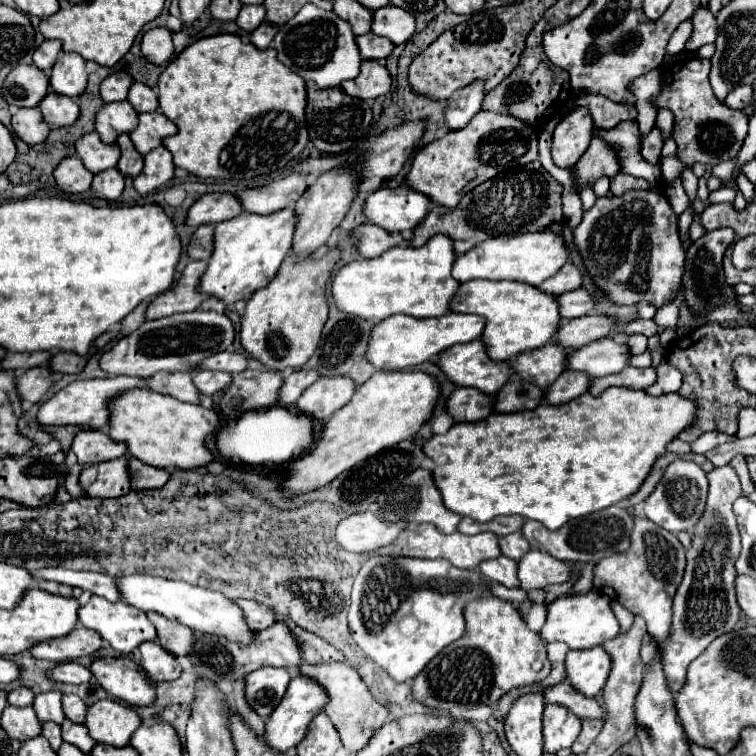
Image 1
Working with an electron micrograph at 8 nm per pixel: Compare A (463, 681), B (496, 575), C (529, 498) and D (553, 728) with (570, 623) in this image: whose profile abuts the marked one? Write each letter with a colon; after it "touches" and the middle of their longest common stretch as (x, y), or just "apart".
A: touches (542, 639)
B: apart
C: apart
D: apart

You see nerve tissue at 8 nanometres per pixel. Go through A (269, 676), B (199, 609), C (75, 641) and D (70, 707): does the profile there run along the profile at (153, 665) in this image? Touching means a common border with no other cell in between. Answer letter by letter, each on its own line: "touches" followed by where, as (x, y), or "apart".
A: apart
B: apart
C: apart
D: apart

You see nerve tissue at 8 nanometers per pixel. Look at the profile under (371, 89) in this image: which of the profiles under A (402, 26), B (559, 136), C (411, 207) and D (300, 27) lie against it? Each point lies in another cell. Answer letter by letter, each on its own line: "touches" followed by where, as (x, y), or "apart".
A: apart
B: apart
C: apart
D: touches (353, 78)

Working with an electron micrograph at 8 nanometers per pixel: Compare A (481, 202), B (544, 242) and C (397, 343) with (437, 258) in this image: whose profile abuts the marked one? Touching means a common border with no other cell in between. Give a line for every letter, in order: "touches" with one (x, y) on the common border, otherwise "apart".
A: touches (430, 238)
B: touches (451, 270)
C: touches (411, 316)

